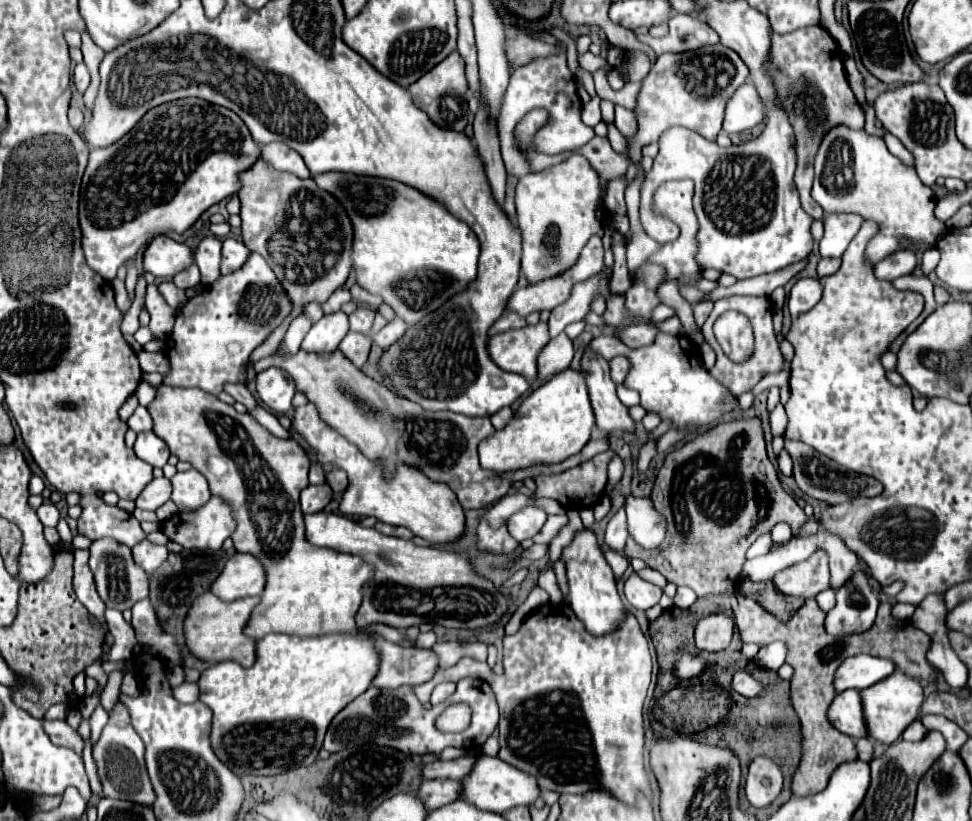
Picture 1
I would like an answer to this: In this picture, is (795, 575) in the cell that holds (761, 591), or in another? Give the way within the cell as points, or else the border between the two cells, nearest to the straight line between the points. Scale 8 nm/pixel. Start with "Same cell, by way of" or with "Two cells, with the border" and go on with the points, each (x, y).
Two cells, with the border (773, 579), (776, 588), (778, 588), (780, 592), (783, 592), (784, 594), (789, 594), (790, 596), (805, 599)

